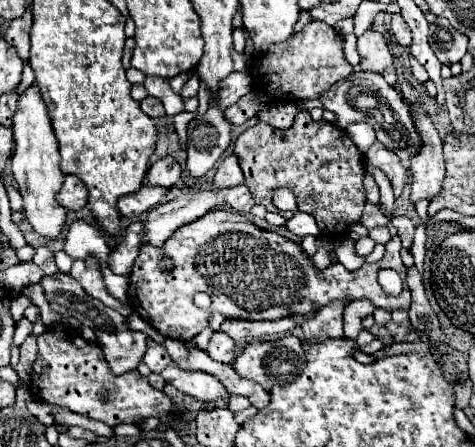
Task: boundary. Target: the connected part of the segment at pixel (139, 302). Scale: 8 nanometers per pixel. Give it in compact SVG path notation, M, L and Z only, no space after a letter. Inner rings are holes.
M212 210L202 218L180 226L166 240L164 248L154 248L142 240L140 254L128 276L128 302L130 308L150 322L160 334L182 342L192 340L202 328L206 328L212 312L240 320L278 320L292 316L292 312L300 312L302 316L310 314L332 300L352 302L356 298L368 298L376 308L380 306L390 312L398 308L408 310L408 288L404 288L398 296L390 296L378 284L378 272L382 268L392 268L404 278L406 266L400 258L398 236L386 244L386 254L376 264L364 264L356 272L348 272L342 264L332 264L326 270L318 270L304 250L284 236L260 230L244 214ZM164 254L176 264L170 274L160 270L160 260ZM196 292L206 292L210 296L212 304L208 310L194 304Z

